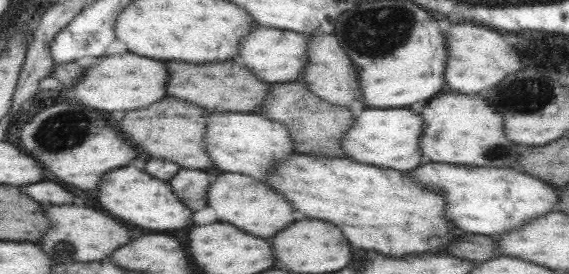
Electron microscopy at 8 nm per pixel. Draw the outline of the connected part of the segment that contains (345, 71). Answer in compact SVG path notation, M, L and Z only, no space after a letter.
M338 35L312 36L312 44L310 44L310 67L306 70L303 81L306 82L314 93L332 104L338 104L350 107L352 103L360 101L367 108L366 97L362 91L362 77L360 77L360 69L356 69L352 57L342 45Z

